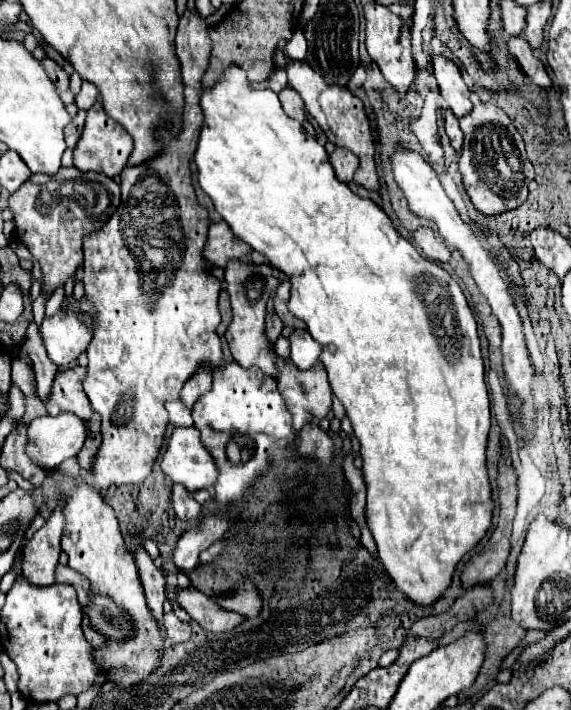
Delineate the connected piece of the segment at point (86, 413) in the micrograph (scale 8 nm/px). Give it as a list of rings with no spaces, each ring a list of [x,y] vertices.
[[[74,365],[70,369],[62,369],[56,373],[50,397],[48,397],[48,401],[44,401],[46,411],[50,415],[70,411],[82,419],[90,419],[92,405],[82,389],[84,375],[86,375],[86,369],[80,365]]]

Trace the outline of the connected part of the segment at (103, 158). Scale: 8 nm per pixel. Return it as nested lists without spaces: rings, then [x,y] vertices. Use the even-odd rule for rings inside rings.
[[[96,101],[88,109],[82,137],[80,137],[78,145],[74,147],[74,167],[78,167],[80,171],[96,171],[96,173],[102,173],[106,177],[116,177],[126,167],[130,153],[132,153],[132,139],[130,139],[128,131],[124,131],[124,127],[120,123],[112,121],[102,111],[102,103]]]

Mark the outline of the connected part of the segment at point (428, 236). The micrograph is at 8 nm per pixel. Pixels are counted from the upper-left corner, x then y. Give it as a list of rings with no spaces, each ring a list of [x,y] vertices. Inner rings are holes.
[[[420,227],[414,231],[414,241],[416,245],[426,253],[426,257],[448,263],[450,261],[450,249],[442,243],[442,239],[430,229],[430,227]]]

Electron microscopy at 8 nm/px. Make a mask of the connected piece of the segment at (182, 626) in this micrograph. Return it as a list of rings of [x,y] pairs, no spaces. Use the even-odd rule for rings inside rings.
[[[172,611],[164,615],[164,625],[166,625],[168,639],[170,639],[172,645],[190,641],[190,637],[192,637],[192,627],[190,627],[190,623],[188,623],[188,621],[180,621]]]

